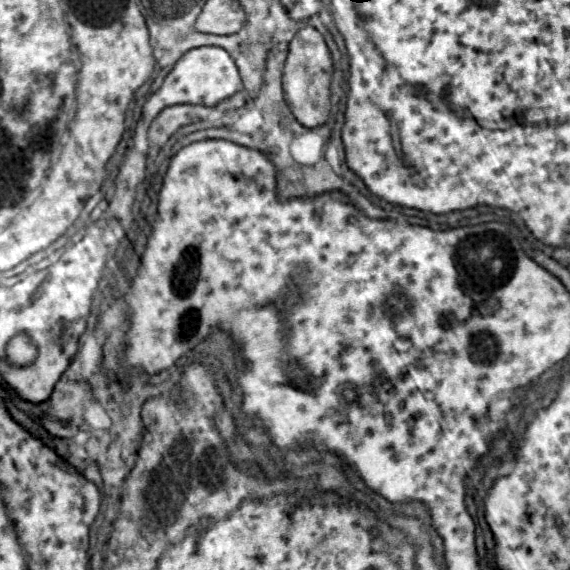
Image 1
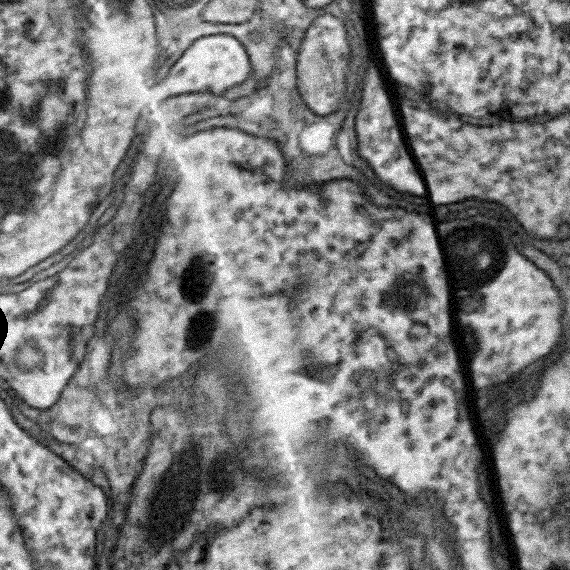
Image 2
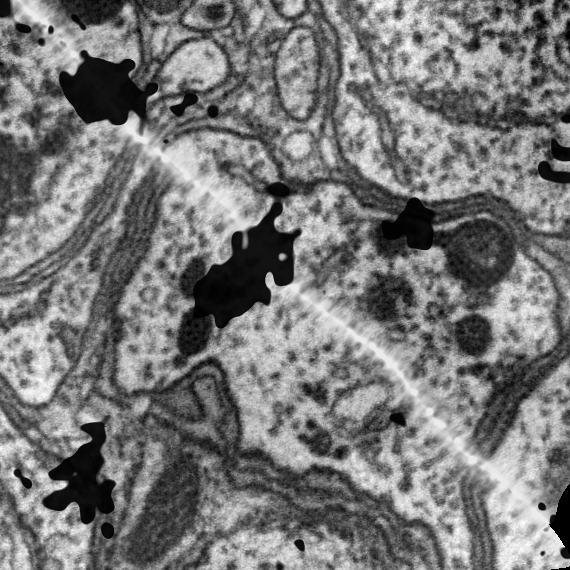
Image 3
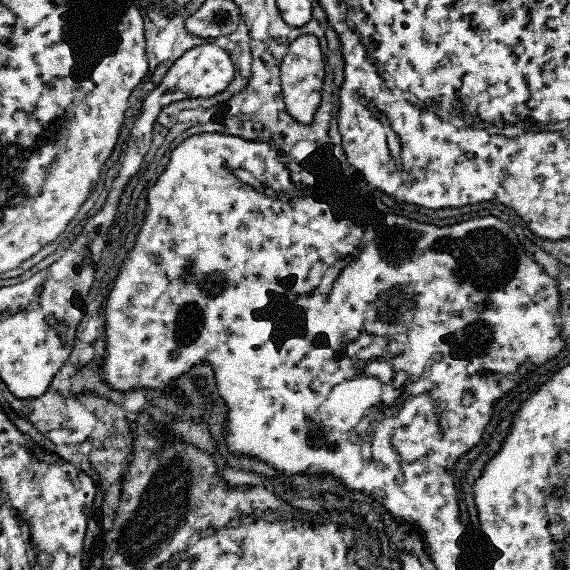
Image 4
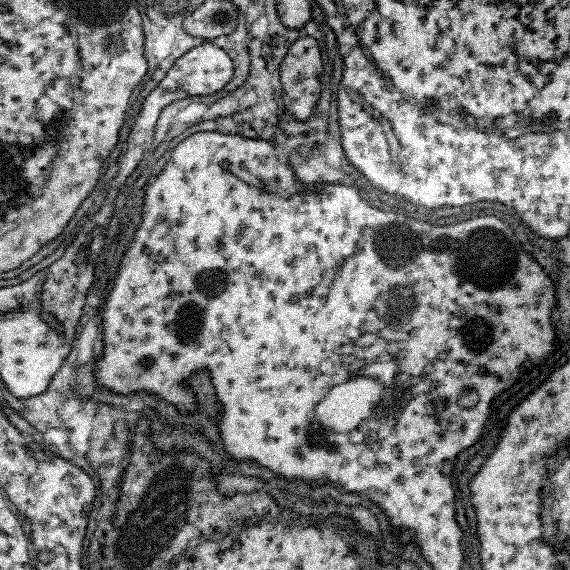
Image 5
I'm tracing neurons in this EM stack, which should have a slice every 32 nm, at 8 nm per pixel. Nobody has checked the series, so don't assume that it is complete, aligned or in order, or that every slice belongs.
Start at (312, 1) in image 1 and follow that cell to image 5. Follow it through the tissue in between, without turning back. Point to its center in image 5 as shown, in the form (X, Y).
(294, 11)

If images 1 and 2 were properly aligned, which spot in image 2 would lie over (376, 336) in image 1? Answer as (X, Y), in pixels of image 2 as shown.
(391, 323)

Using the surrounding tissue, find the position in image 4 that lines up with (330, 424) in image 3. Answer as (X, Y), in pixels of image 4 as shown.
(324, 418)

